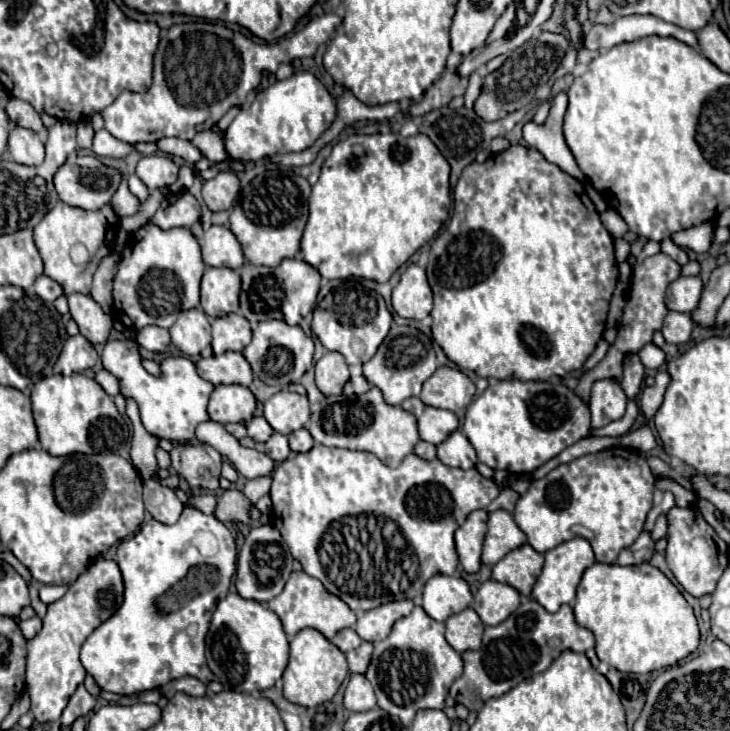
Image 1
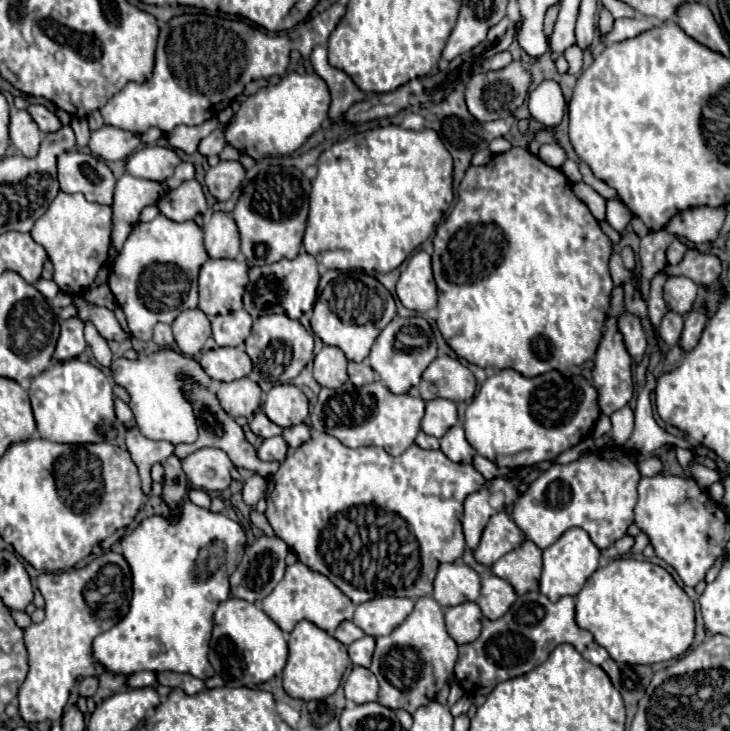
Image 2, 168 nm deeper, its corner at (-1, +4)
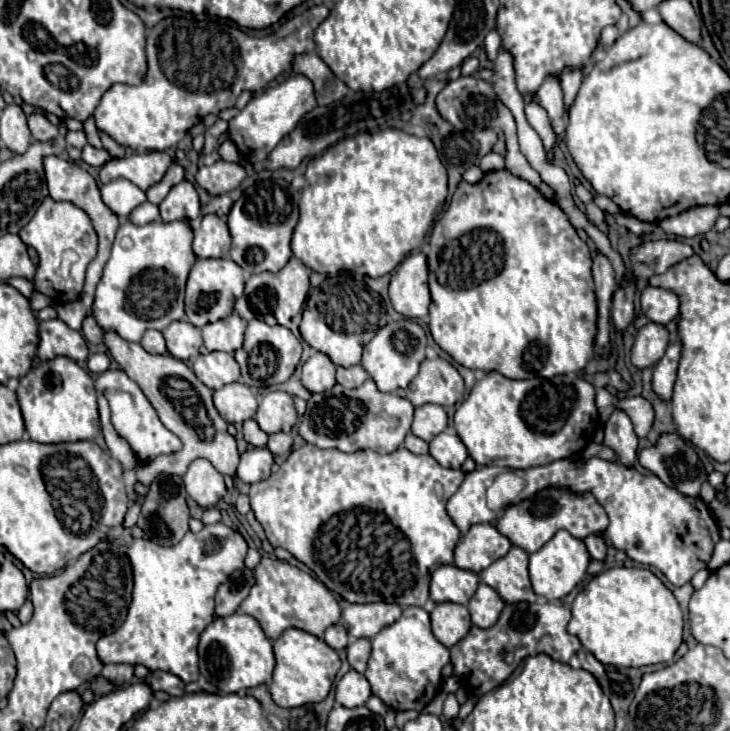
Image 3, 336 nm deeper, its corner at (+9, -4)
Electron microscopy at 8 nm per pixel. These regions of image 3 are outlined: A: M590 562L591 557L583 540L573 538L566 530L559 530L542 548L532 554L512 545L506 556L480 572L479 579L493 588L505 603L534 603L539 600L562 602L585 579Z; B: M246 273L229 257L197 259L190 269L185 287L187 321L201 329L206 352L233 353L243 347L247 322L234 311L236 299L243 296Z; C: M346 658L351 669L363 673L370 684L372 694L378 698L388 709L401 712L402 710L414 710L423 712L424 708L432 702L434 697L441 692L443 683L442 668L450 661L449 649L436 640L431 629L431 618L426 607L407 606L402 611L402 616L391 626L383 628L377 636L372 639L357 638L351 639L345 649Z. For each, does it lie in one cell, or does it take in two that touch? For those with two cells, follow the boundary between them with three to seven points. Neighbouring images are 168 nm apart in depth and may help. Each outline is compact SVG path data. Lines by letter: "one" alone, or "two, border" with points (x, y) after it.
A: two, border (529, 554), (528, 577), (533, 591), (540, 599)
B: two, border (233, 312), (225, 317), (206, 323), (201, 329)
C: two, border (371, 639), (370, 653), (363, 672)

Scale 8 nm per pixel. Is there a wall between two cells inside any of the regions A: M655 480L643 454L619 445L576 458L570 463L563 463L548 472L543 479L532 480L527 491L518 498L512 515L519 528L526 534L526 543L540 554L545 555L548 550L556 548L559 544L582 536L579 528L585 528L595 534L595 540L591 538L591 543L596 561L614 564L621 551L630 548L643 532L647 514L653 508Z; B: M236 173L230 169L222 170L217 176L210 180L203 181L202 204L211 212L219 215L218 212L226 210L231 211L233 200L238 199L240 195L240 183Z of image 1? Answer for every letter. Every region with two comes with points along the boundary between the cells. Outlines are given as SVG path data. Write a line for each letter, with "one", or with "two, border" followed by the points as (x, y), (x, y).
A: one
B: one

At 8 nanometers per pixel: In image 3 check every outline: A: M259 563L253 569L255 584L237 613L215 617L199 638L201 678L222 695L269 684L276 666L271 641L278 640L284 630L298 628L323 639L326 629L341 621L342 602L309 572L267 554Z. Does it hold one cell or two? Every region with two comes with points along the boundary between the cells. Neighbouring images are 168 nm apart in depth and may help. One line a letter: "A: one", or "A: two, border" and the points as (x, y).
A: two, border (237, 613), (251, 615), (258, 622), (263, 633), (271, 640)

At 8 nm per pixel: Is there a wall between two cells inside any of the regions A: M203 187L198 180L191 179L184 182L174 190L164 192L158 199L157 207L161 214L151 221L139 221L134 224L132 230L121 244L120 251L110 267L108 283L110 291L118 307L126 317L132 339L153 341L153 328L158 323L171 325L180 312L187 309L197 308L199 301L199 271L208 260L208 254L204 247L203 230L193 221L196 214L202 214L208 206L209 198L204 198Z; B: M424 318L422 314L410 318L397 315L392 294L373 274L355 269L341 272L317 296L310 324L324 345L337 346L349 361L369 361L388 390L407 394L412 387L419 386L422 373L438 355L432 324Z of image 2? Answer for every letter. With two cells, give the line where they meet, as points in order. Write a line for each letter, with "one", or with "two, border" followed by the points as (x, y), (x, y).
A: two, border (160, 214), (175, 221), (192, 220)
B: two, border (396, 314), (379, 332), (369, 349), (366, 359)

